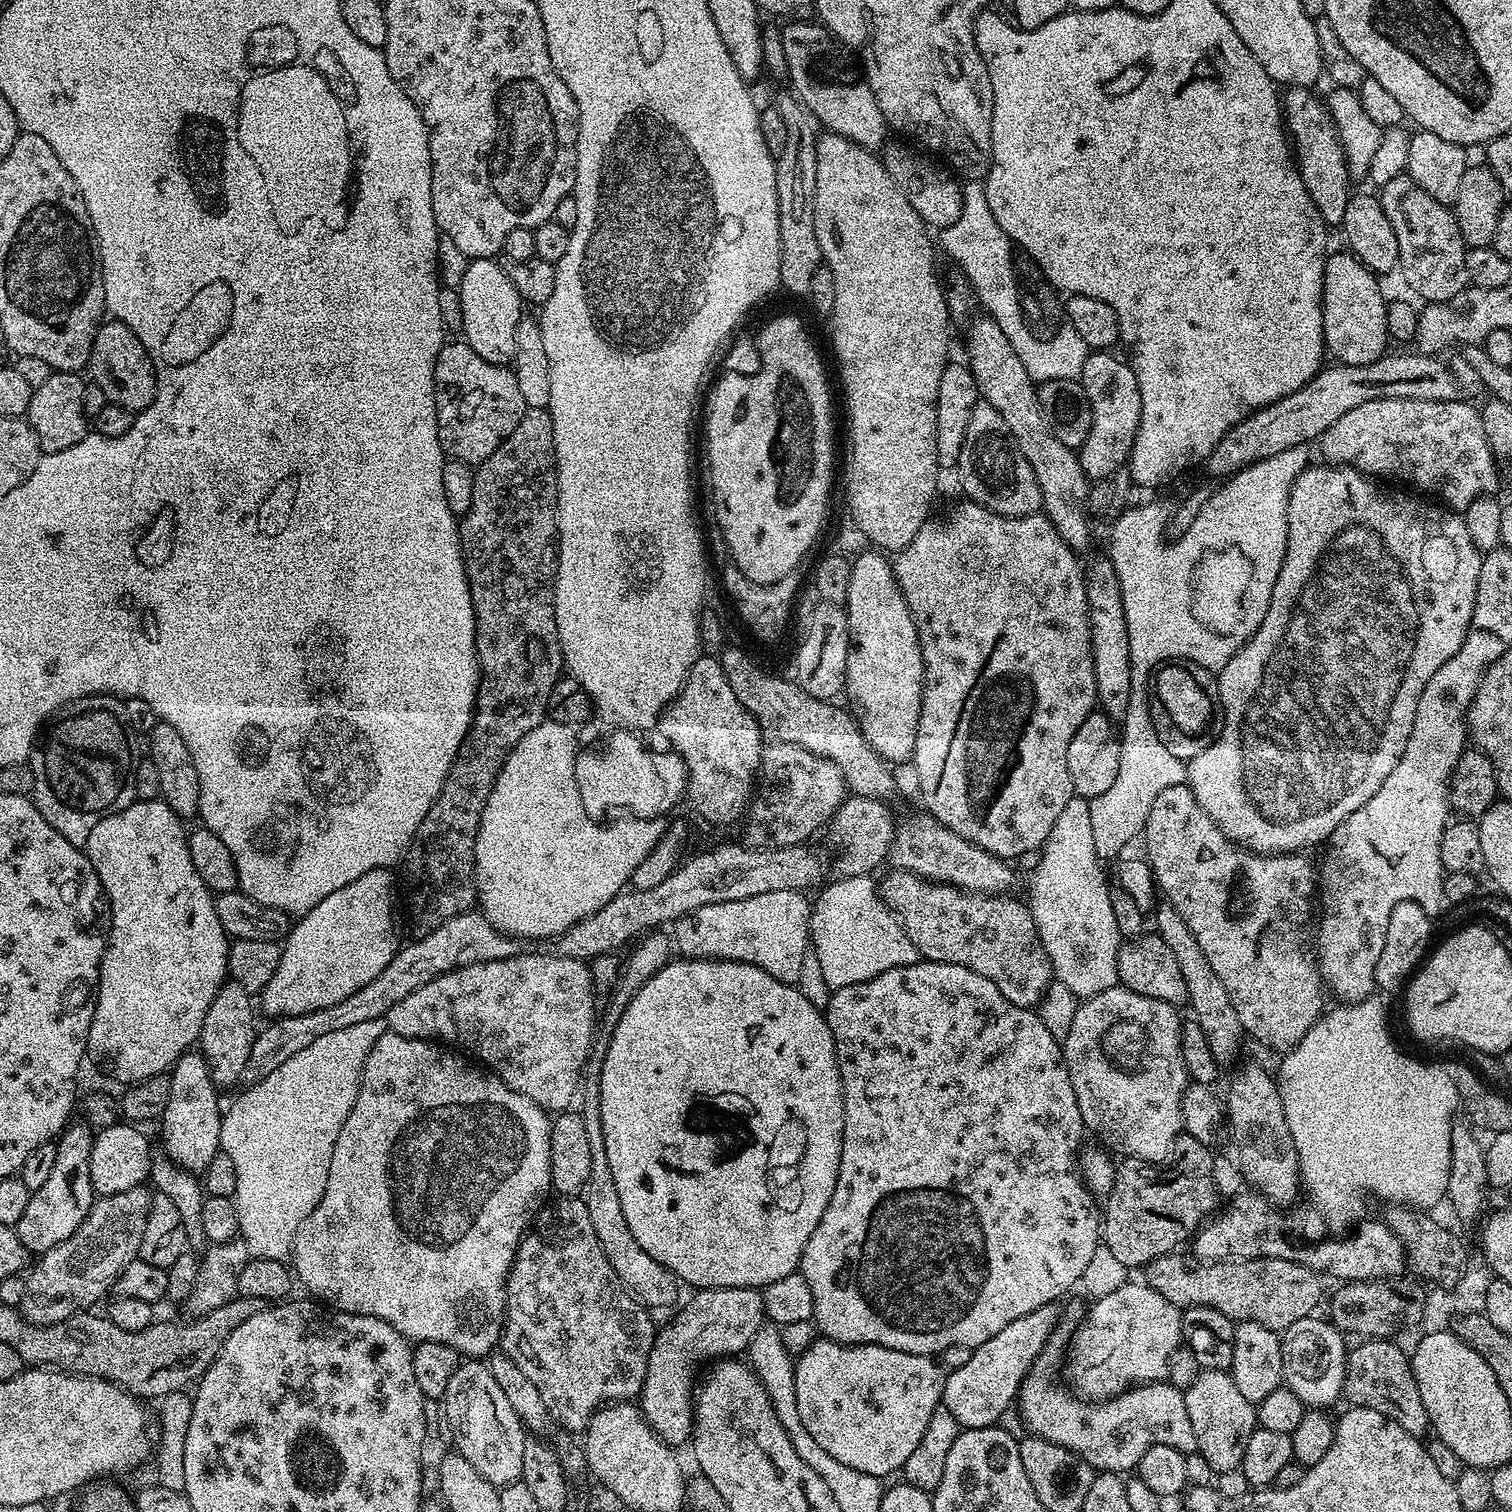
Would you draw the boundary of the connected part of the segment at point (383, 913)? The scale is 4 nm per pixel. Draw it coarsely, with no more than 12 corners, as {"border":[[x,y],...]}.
{"border":[[375,868],[291,925],[268,1018],[338,1006],[398,950]]}

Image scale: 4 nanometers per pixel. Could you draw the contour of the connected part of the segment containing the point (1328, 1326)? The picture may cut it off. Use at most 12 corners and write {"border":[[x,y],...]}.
{"border":[[1331,1319],[1280,1341],[1284,1384],[1312,1410],[1341,1399],[1349,1350]]}

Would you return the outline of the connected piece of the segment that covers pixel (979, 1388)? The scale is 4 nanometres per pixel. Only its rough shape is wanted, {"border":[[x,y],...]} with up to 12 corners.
{"border":[[1055,1303],[998,1330],[946,1375],[942,1407],[990,1428],[1056,1331]]}

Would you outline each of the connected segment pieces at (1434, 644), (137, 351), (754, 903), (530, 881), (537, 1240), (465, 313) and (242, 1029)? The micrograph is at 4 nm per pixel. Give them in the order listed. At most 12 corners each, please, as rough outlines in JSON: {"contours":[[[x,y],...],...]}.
{"contours":[[[1305,468],[1186,783],[1300,854],[1466,638],[1459,511]],[[101,324],[87,371],[109,404],[154,402],[156,367],[134,330]],[[796,891],[739,899],[752,912],[752,964],[797,983],[811,903]],[[544,719],[476,831],[476,898],[544,940],[629,887],[666,829],[596,823]],[[583,1199],[540,1209],[502,1351],[557,1425],[639,1397],[658,1328]],[[495,259],[472,260],[458,289],[463,339],[511,365],[522,301]],[[229,979],[198,1048],[217,1089],[243,1081],[258,1031],[253,997]]]}

